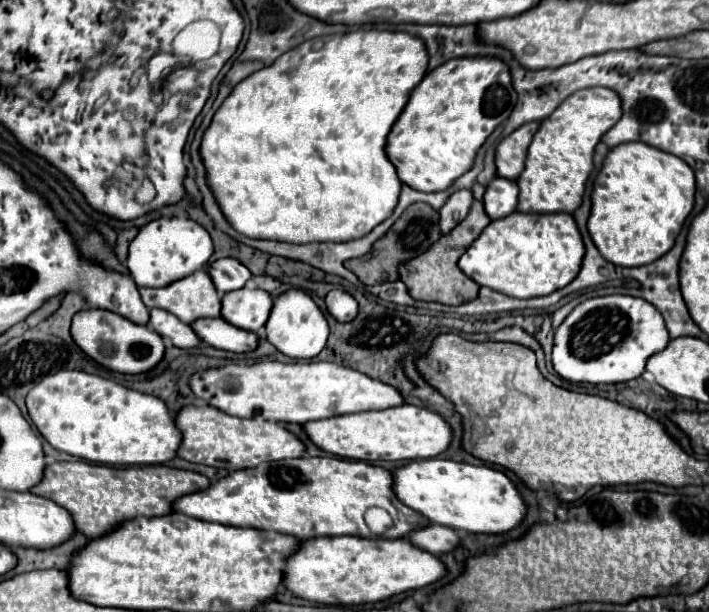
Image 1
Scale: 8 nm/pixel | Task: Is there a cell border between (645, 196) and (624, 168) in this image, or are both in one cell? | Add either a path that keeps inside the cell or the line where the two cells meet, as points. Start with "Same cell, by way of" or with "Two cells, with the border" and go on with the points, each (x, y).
Same cell, by way of (639, 182)

